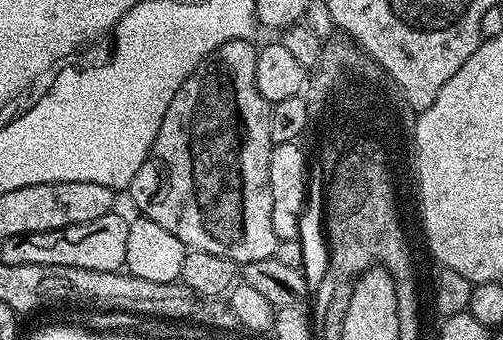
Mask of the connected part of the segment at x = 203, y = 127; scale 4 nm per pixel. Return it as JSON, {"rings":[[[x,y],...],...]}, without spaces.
{"rings":[[[247,39],[230,40],[222,44],[210,56],[206,56],[194,68],[194,72],[174,92],[174,100],[166,108],[166,116],[162,116],[162,128],[158,128],[156,144],[148,153],[148,159],[138,168],[136,180],[129,184],[126,191],[127,197],[132,197],[132,202],[137,206],[143,217],[154,220],[154,224],[162,224],[170,236],[178,236],[182,244],[189,250],[201,250],[202,252],[214,252],[214,256],[226,256],[231,262],[243,264],[254,260],[266,260],[276,253],[277,237],[274,232],[274,200],[270,196],[270,156],[272,155],[273,141],[270,136],[270,103],[258,92],[256,83],[256,52],[257,47]]]}

